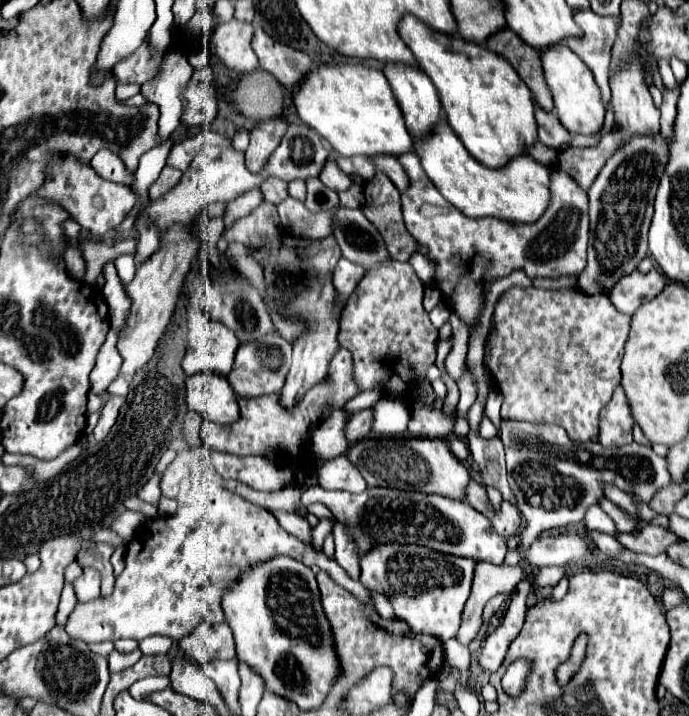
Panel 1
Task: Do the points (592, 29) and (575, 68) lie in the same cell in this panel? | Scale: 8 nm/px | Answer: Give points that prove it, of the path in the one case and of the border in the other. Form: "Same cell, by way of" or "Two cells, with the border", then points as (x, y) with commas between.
Two cells, with the border (566, 44), (569, 46), (569, 49), (573, 50), (573, 53), (576, 53), (585, 62), (590, 72), (593, 72), (594, 80), (599, 86), (602, 98)

